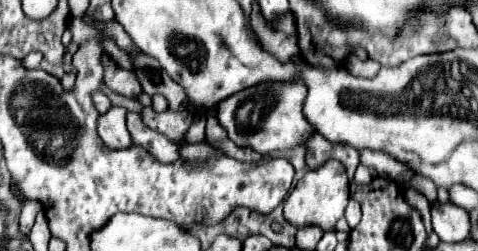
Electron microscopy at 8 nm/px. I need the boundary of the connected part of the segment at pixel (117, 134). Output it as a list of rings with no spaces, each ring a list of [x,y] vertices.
[[[111,105],[111,109],[97,119],[97,133],[103,143],[111,149],[125,149],[131,145],[131,135],[125,125],[127,109],[119,105]]]

